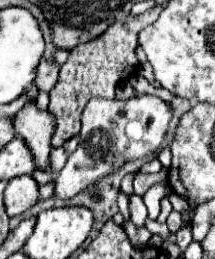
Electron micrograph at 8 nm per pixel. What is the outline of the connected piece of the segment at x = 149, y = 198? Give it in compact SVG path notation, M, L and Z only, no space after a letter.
M158 182L158 184L148 188L148 192L142 196L144 204L148 208L148 218L158 218L158 214L160 214L160 200L166 198L166 196L168 196L168 192L166 192L166 184L164 182Z

